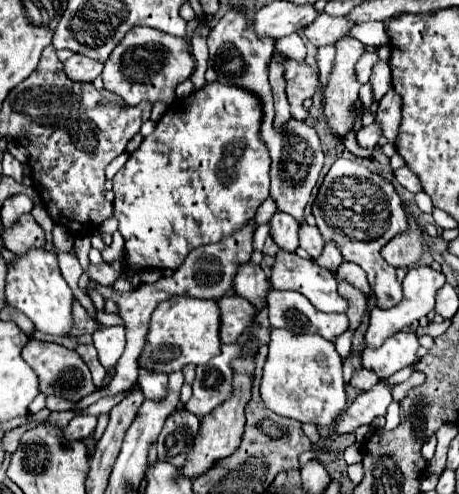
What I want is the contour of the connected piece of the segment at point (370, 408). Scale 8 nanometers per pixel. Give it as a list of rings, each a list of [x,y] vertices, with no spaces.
[[[377,382],[371,390],[361,392],[351,406],[343,414],[339,414],[337,424],[333,424],[333,432],[337,436],[351,434],[363,424],[371,424],[373,418],[385,416],[387,406],[391,404],[391,388]]]

